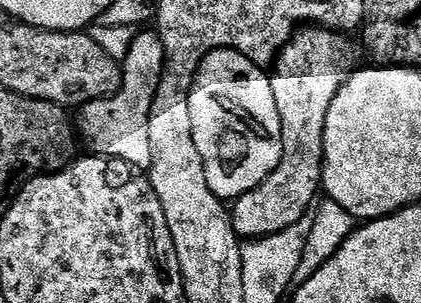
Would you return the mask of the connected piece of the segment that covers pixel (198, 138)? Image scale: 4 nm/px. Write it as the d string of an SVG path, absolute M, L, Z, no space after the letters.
M220 48L214 52L209 52L202 60L200 68L197 69L197 76L193 79L193 89L189 95L189 105L191 106L191 134L195 142L195 150L199 158L203 158L203 170L207 174L207 186L222 202L232 202L255 190L262 182L272 174L275 166L279 166L279 158L283 158L283 134L281 133L281 123L279 122L279 106L275 106L275 94L271 94L270 73L261 68L255 62L251 62L243 54L239 54L230 48Z

